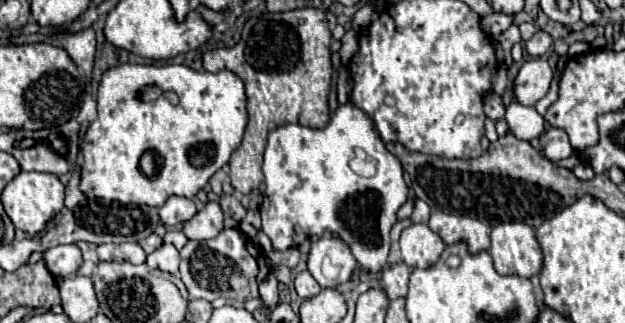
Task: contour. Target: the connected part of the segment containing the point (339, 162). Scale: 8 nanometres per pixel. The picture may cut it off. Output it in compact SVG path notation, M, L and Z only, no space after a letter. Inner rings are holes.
M351 102L341 104L341 106L335 110L331 122L329 122L325 128L307 128L307 126L301 126L301 124L285 124L285 126L279 126L279 128L271 130L271 132L269 132L269 140L267 140L267 148L265 148L263 174L265 174L265 198L263 198L263 204L261 204L261 208L259 208L261 220L263 220L261 230L271 238L275 250L287 250L287 248L299 246L299 244L307 238L307 234L309 234L309 236L323 236L325 232L331 232L331 234L343 238L343 240L351 246L351 252L355 254L357 264L359 264L363 270L367 270L367 272L379 272L381 268L387 266L387 258L389 258L389 250L391 250L389 232L391 232L391 228L393 228L393 224L395 224L395 220L397 220L397 218L395 218L397 210L407 202L407 192L409 192L409 190L407 190L407 184L405 184L405 180L403 180L401 162L385 148L385 144L383 144L383 140L381 140L377 128L375 128L375 124L373 124L373 120L371 120L361 108L353 106ZM355 148L363 148L363 150L367 152L367 158L369 158L371 162L375 162L375 174L373 174L373 176L365 178L365 176L355 174L355 172L349 168L349 160L355 156Z

